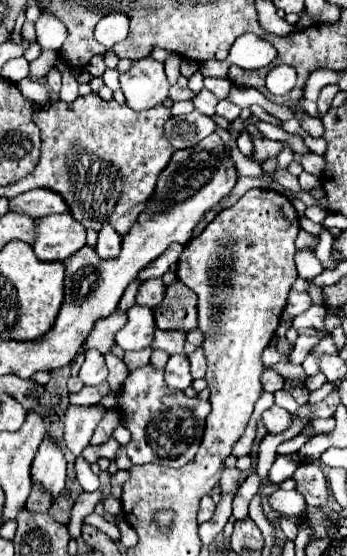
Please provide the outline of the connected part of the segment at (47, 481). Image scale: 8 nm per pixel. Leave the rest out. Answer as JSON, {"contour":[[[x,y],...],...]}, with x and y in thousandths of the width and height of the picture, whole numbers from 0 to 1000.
{"contour":[[[127,788],[92,831],[92,863],[115,871],[133,885],[144,885],[150,899],[161,899],[184,885],[190,827],[173,806],[138,788]]]}

